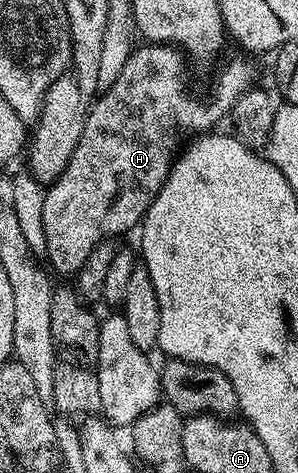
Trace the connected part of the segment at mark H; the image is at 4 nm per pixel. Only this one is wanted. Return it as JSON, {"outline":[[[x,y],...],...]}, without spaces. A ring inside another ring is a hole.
{"outline":[[[145,42],[134,47],[133,53],[127,58],[127,63],[123,65],[123,70],[119,70],[119,78],[115,78],[115,82],[111,82],[111,86],[104,89],[94,99],[93,107],[89,109],[87,114],[87,122],[83,126],[83,134],[79,134],[79,146],[75,146],[75,154],[71,154],[71,162],[67,162],[67,170],[63,170],[63,174],[59,174],[59,178],[45,188],[45,197],[43,198],[43,229],[46,235],[46,252],[45,256],[49,260],[48,267],[58,272],[61,276],[76,277],[77,272],[83,266],[83,262],[87,262],[87,257],[91,255],[91,250],[95,250],[95,246],[99,246],[99,242],[110,238],[121,238],[124,232],[129,232],[138,227],[145,218],[145,212],[151,206],[153,199],[159,194],[159,190],[163,186],[163,182],[169,176],[169,171],[173,169],[173,161],[175,159],[175,151],[173,152],[173,139],[177,136],[177,128],[181,132],[193,132],[189,134],[205,134],[210,131],[209,128],[216,120],[221,120],[232,113],[235,102],[239,102],[239,98],[243,98],[243,94],[254,87],[257,72],[253,69],[253,64],[244,55],[237,56],[234,60],[229,60],[217,72],[217,81],[213,84],[213,89],[209,92],[209,101],[204,104],[201,100],[185,100],[185,64],[186,57],[180,48],[171,44],[154,44]]]}

